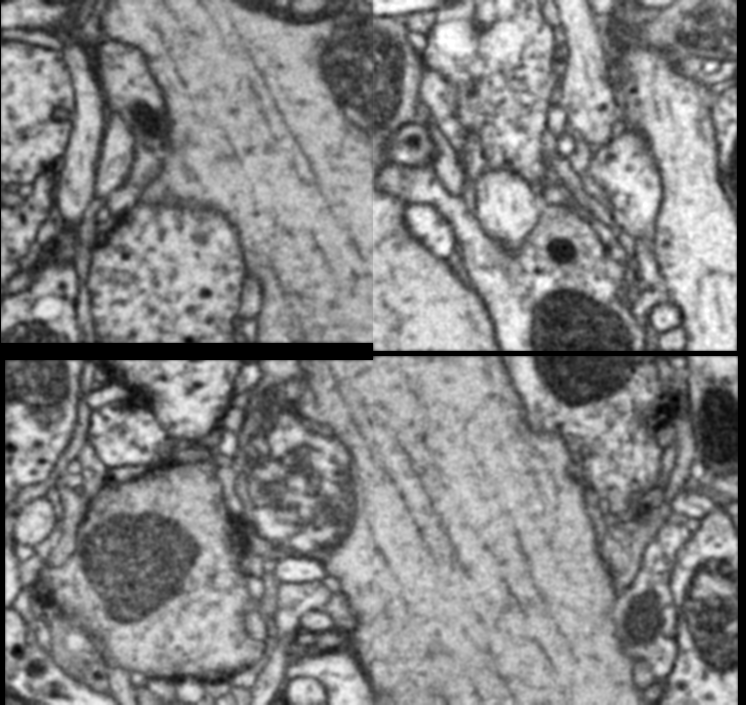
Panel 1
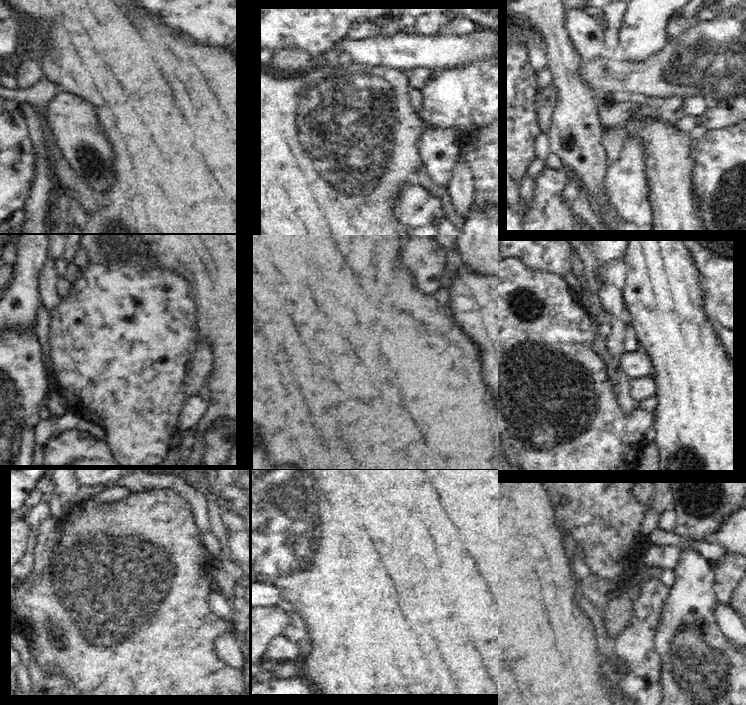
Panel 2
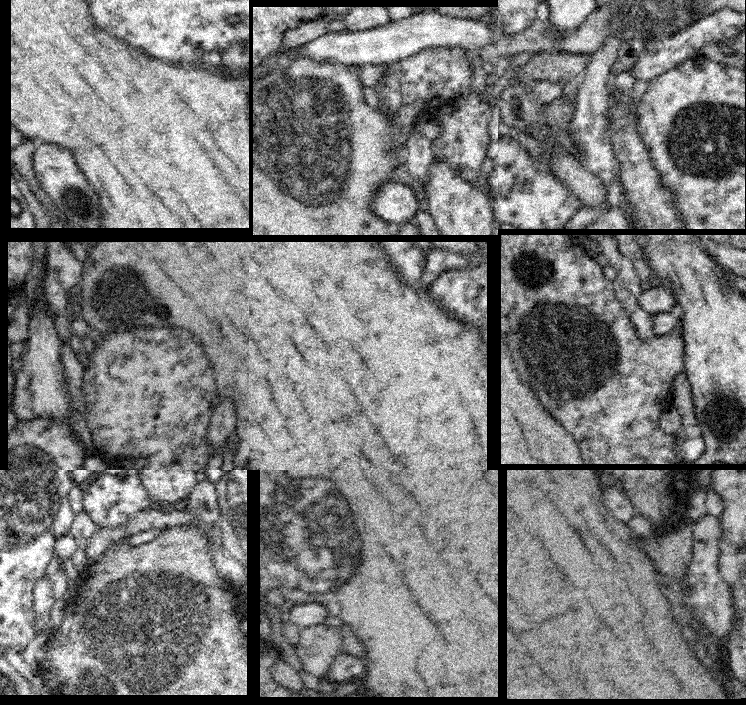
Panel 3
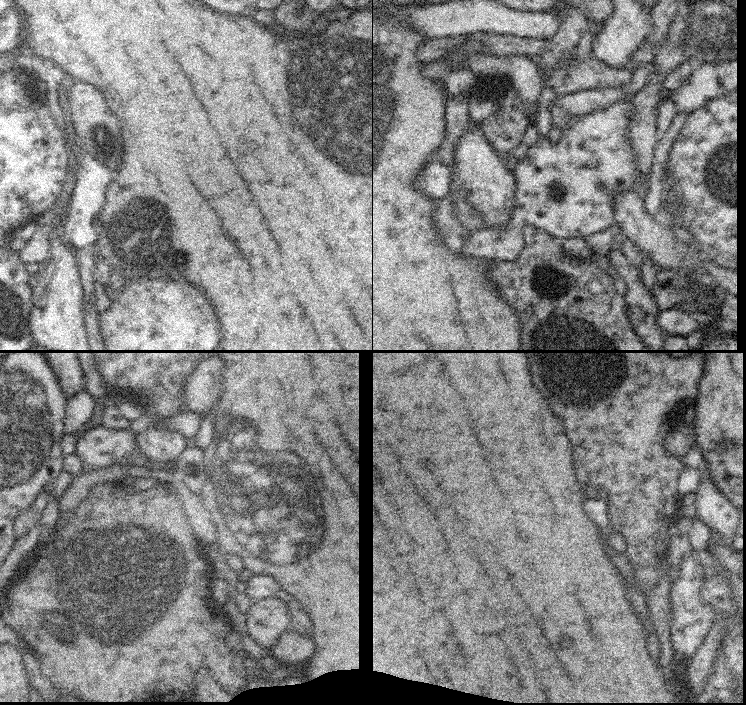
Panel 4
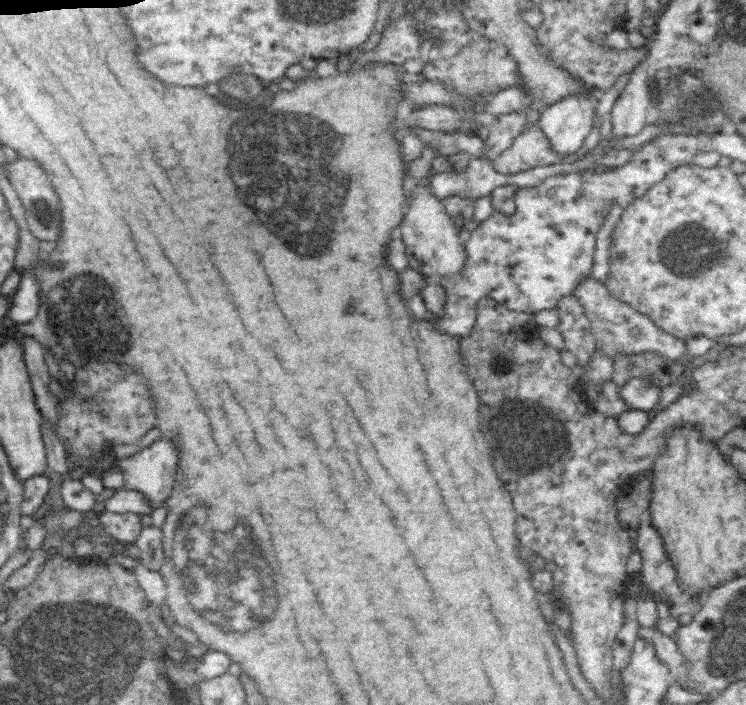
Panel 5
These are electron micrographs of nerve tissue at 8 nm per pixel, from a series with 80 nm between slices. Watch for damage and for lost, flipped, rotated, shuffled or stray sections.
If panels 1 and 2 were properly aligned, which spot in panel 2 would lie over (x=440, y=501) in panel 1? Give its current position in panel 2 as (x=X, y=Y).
(x=420, y=530)

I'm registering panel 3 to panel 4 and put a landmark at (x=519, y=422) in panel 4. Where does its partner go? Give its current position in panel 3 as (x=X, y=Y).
(x=517, y=418)

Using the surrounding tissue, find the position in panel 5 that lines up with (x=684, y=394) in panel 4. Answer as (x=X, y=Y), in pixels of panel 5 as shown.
(x=630, y=470)

